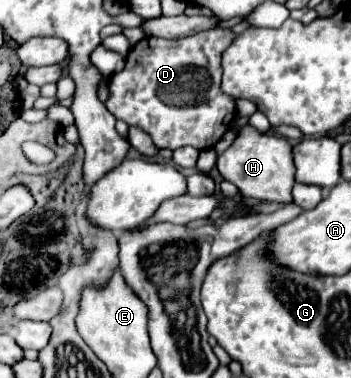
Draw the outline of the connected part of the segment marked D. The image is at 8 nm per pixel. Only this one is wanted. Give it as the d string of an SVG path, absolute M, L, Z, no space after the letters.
M216 28L176 40L166 40L156 36L140 40L128 52L124 70L110 78L112 96L106 102L106 108L114 114L114 118L124 120L130 126L132 124L140 126L144 132L148 132L156 148L170 148L170 150L176 150L180 146L194 146L198 150L212 148L230 128L230 122L236 114L236 98L224 94L220 88L220 78L222 78L220 58L236 36L238 34L234 34L230 28Z

